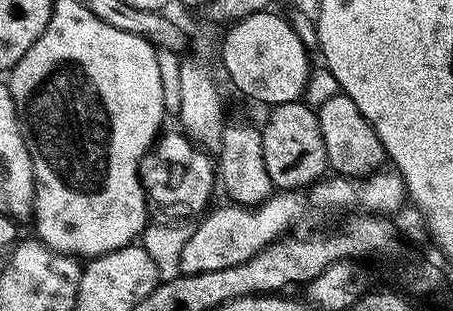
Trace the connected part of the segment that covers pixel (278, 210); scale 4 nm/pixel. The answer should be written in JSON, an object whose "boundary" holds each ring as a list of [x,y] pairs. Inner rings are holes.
{"boundary":[[[278,191],[257,207],[241,205],[215,206],[197,220],[192,237],[184,245],[180,265],[183,275],[212,273],[212,269],[232,269],[260,253],[269,243],[275,243],[293,232],[306,215],[310,203],[305,194],[296,191]]]}

